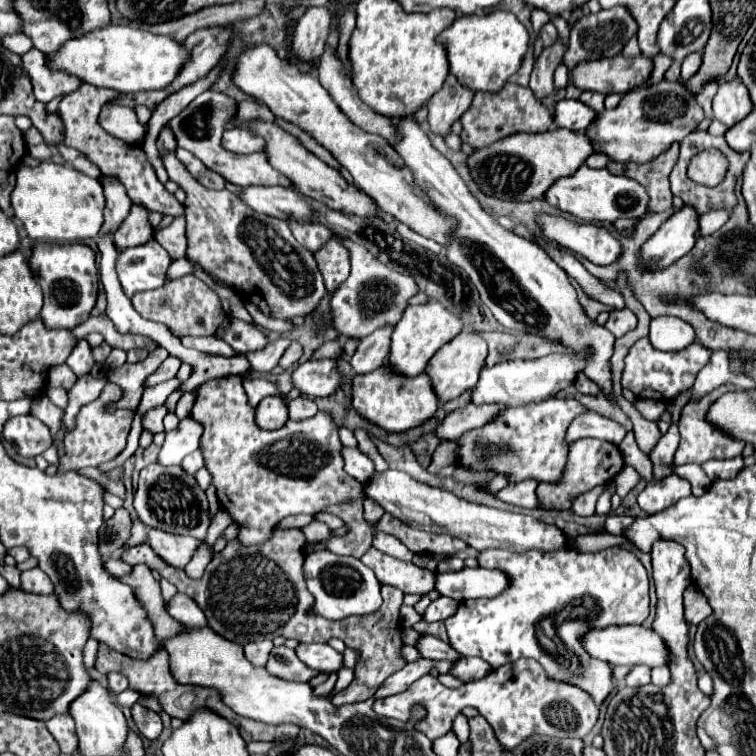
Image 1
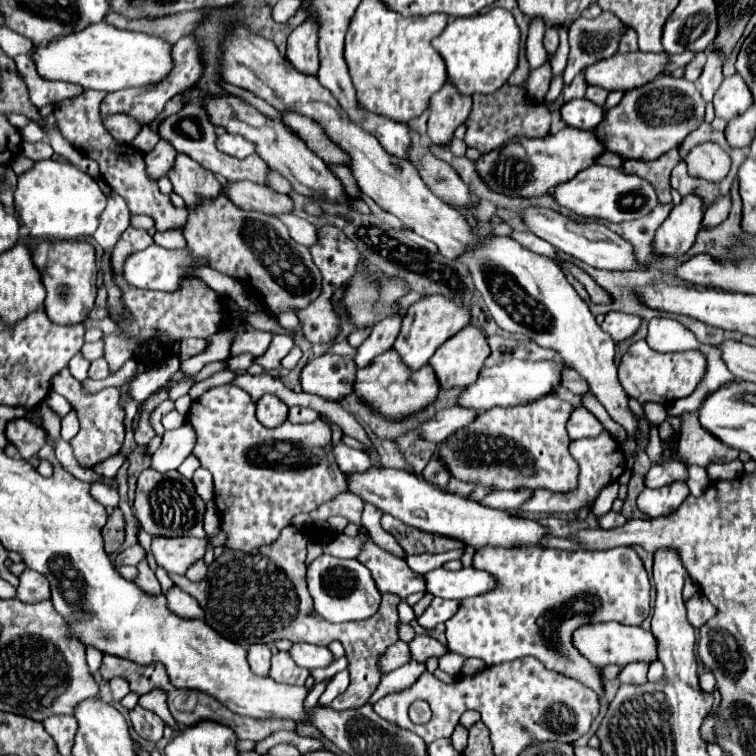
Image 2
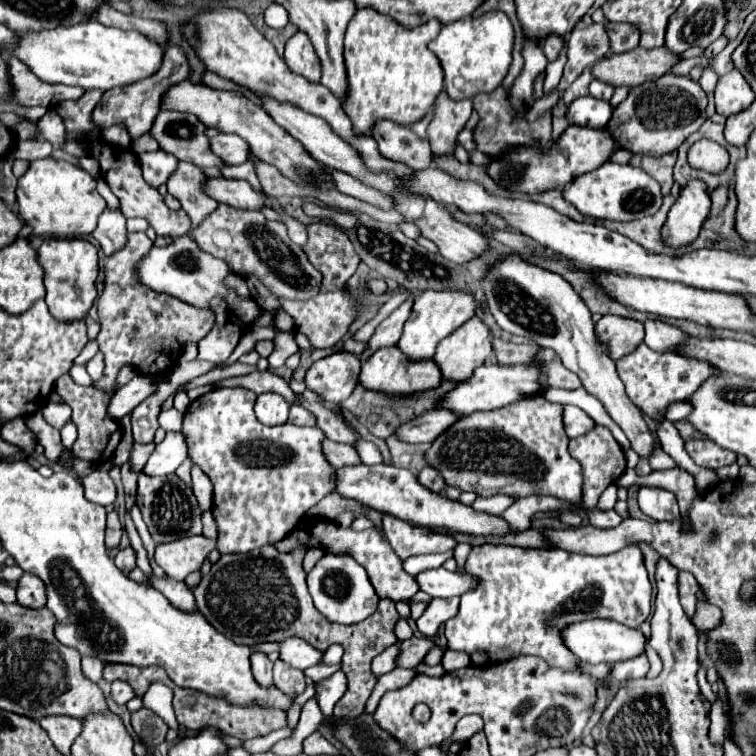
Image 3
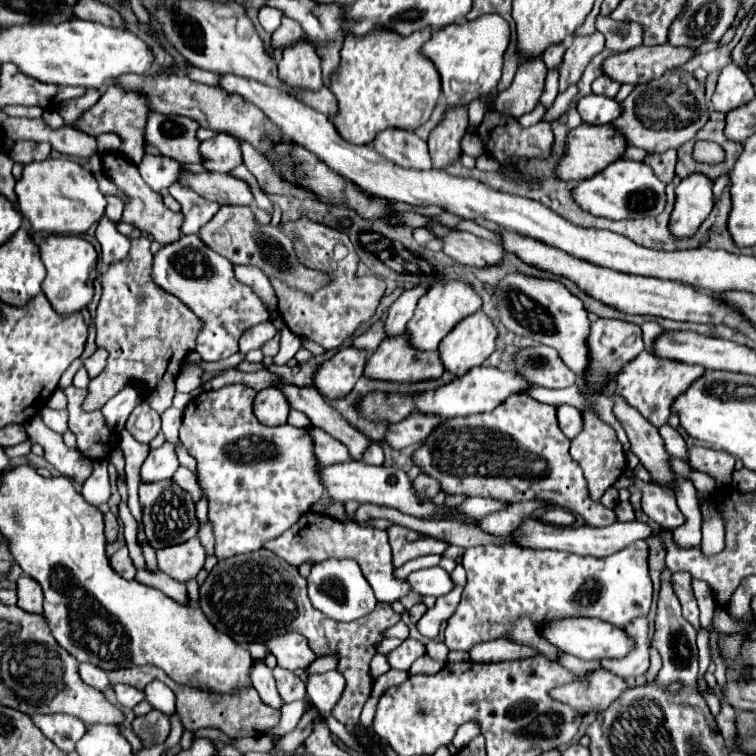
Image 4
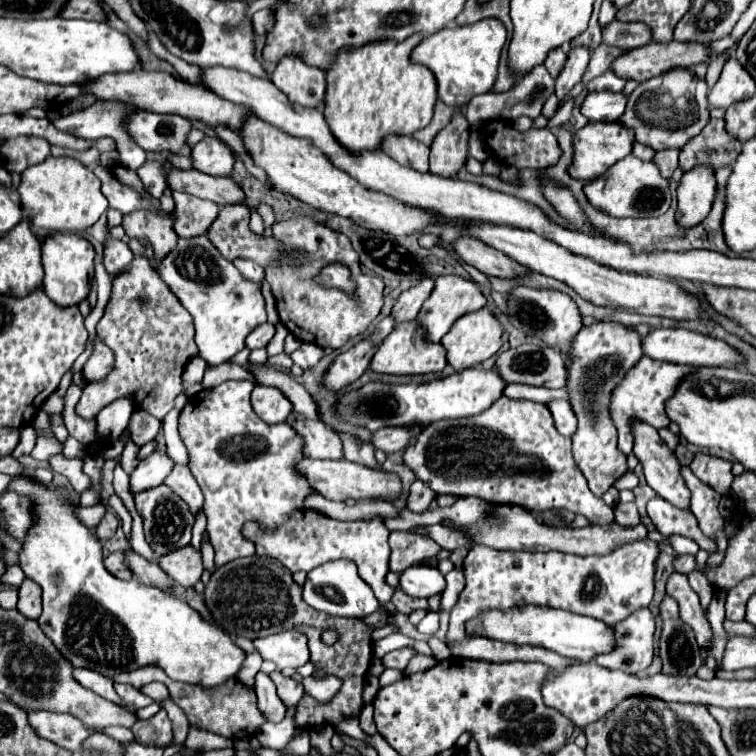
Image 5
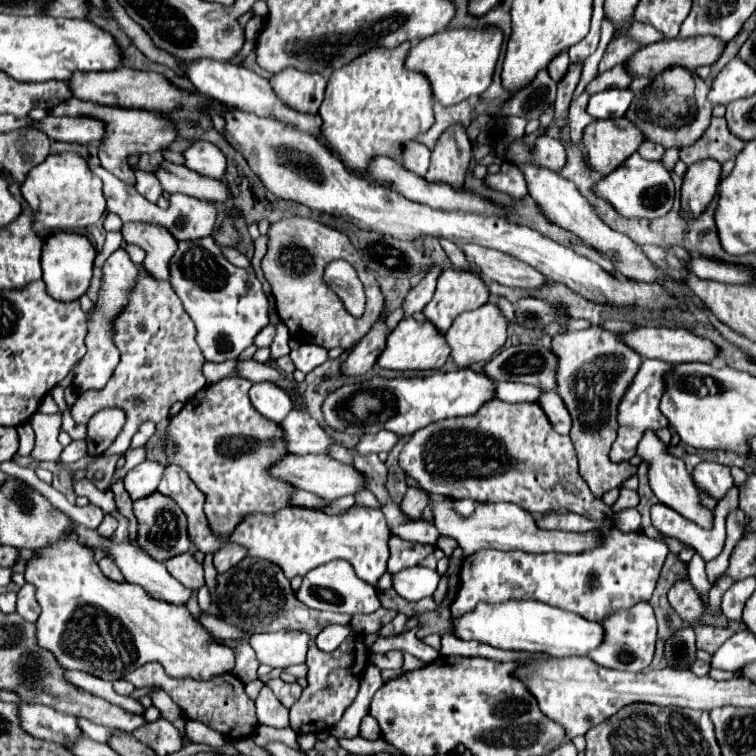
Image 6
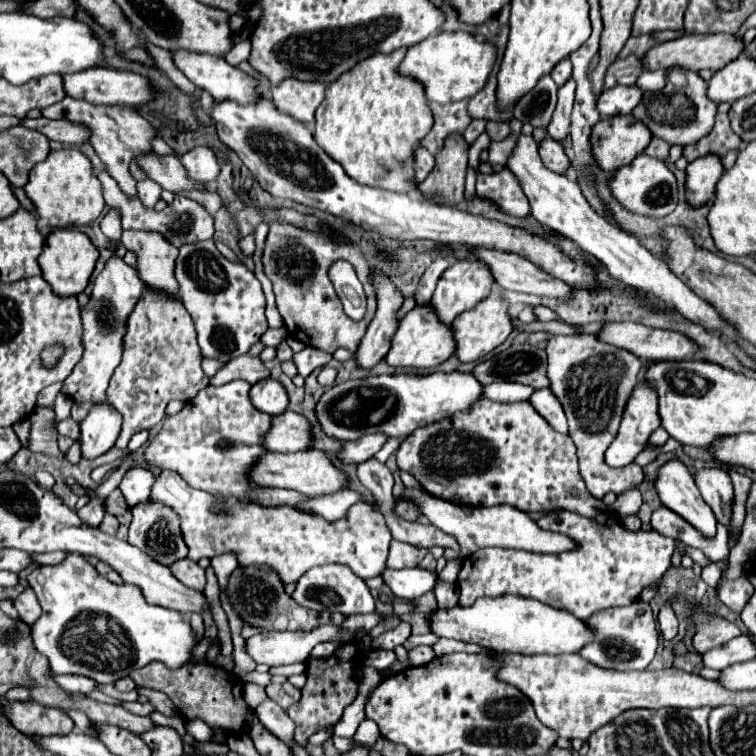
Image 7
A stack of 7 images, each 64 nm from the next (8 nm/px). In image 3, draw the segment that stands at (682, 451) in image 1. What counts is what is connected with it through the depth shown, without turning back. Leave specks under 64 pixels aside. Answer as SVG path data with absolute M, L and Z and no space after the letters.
M688 440L686 452L698 466L704 466L710 470L718 470L722 466L730 466L736 462L734 452L728 452L716 444L708 444L708 440Z

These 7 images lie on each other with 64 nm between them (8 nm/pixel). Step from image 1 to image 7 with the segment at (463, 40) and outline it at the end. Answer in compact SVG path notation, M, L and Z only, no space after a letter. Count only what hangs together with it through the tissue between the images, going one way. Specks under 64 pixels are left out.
M440 32L428 36L420 44L408 48L404 60L398 66L402 76L410 76L424 86L428 102L448 104L464 98L472 98L488 80L488 74L496 60L496 48L488 42L478 42L468 32Z

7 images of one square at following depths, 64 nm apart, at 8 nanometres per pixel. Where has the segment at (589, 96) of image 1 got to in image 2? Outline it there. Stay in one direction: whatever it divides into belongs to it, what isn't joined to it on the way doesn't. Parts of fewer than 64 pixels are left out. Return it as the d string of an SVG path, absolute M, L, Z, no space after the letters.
M588 86L586 98L592 100L592 102L596 102L596 104L602 104L602 106L604 106L604 102L606 102L606 98L608 98L608 92L606 92L604 88L600 88L600 86Z

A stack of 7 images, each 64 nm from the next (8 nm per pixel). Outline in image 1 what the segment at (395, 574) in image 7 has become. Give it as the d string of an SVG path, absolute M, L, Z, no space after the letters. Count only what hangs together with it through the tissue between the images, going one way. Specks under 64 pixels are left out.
M462 568L458 572L436 572L434 590L440 596L454 598L458 602L468 598L492 598L508 586L508 578L500 570L486 568Z

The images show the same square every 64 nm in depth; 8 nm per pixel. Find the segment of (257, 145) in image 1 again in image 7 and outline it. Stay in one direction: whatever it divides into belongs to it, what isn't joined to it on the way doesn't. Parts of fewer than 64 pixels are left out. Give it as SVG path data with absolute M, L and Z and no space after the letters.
M198 146L198 148L190 150L190 152L186 152L184 156L180 156L180 162L186 168L188 178L194 180L194 182L212 184L216 180L218 172L220 172L218 158L206 146Z

